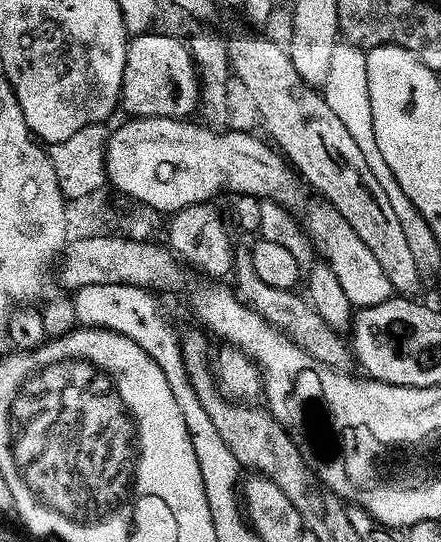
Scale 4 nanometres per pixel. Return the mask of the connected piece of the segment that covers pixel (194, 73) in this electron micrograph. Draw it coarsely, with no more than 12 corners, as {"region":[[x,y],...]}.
{"region":[[130,39],[119,100],[133,118],[186,119],[201,102],[191,47]]}

